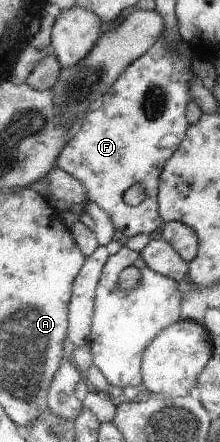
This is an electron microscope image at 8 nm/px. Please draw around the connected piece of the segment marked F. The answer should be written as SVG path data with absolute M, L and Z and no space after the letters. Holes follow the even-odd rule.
M164 36L159 37L160 40L157 40L146 54L124 69L111 86L111 92L103 96L102 106L87 114L80 131L65 143L61 153L57 155L57 166L82 183L88 202L97 204L108 214L120 238L150 234L162 226L157 203L160 175L166 161L186 139L186 130L190 125L187 119L187 105L191 101L188 80L182 80L184 76L180 74L181 70L191 69L190 60L166 48L170 44L164 40ZM133 184L141 184L145 188L145 200L135 207L122 201L124 192Z

